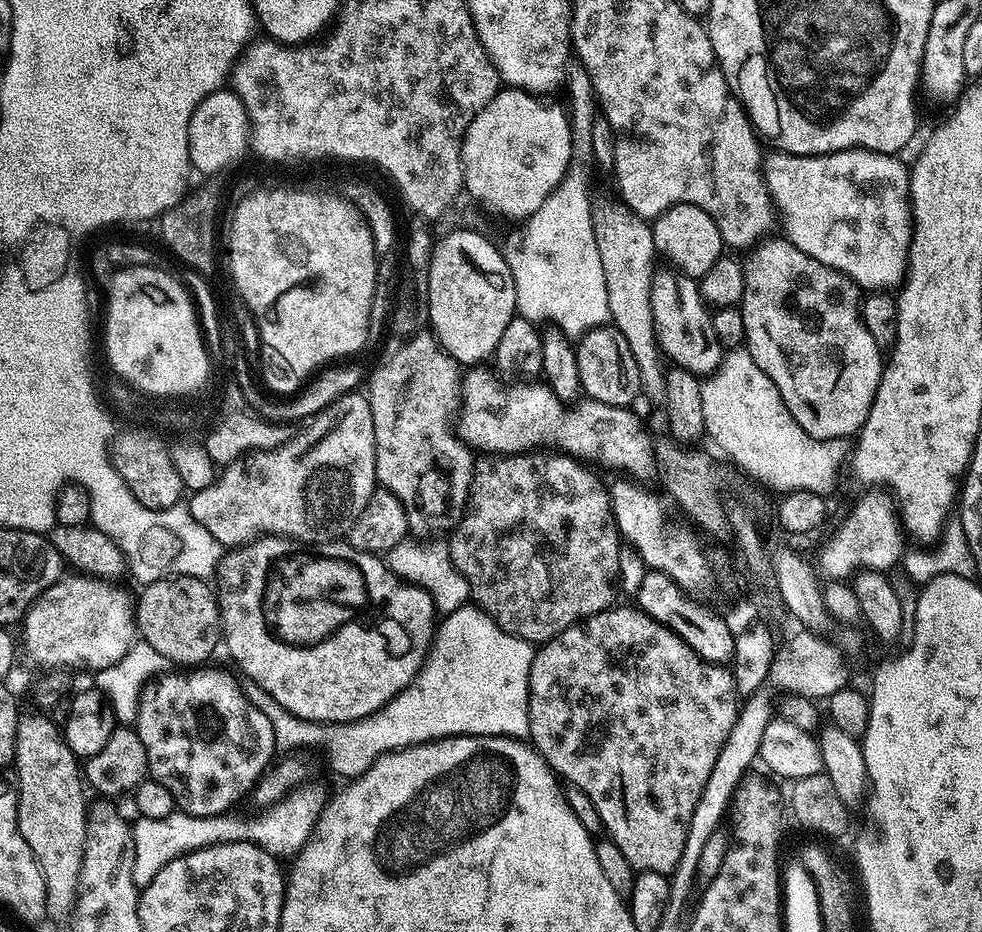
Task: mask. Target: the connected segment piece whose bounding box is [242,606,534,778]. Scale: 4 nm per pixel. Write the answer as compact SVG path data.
M465 606L447 613L439 621L432 637L432 647L418 674L386 706L361 720L352 720L349 724L321 724L318 720L303 720L290 710L283 708L266 690L262 690L254 681L245 679L242 687L246 698L266 718L274 730L274 742L284 754L292 754L295 748L320 748L328 759L328 764L343 778L355 778L364 773L379 757L387 752L399 752L401 748L410 748L413 744L427 744L430 740L440 740L444 736L528 736L528 675L534 655L534 645L528 640L511 636L502 630L475 606Z

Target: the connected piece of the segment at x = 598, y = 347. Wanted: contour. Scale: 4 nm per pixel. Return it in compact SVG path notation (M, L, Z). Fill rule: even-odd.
M603 326L590 329L575 341L578 358L578 374L583 395L590 400L597 400L615 408L627 408L635 405L636 395L642 392L638 362L626 346L626 338L615 326Z

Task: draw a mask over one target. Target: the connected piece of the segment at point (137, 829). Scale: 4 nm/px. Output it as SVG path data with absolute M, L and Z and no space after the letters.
M301 783L293 788L287 795L281 797L273 804L267 805L257 816L232 816L236 814L225 814L223 816L191 816L179 810L169 814L166 818L146 818L139 817L135 823L131 825L132 838L131 844L134 846L134 854L130 858L132 866L132 877L136 883L137 889L143 890L148 883L154 878L154 874L158 874L158 870L162 870L162 866L166 866L166 862L174 862L174 858L185 856L187 852L193 852L199 848L205 848L211 844L225 844L226 842L250 842L256 844L262 850L266 850L271 856L277 858L294 858L302 850L302 846L306 846L306 842L310 838L310 834L314 830L314 826L318 822L320 812L330 799L330 791L324 784L307 784Z

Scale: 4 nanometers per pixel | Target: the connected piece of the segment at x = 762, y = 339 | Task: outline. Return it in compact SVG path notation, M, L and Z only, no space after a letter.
M787 238L772 239L761 239L747 253L749 256L743 257L742 260L744 266L744 297L740 300L738 307L742 314L742 322L746 326L746 334L744 335L746 351L750 354L750 358L754 358L754 362L758 362L758 370L765 372L770 378L770 382L774 382L774 386L778 386L778 394L782 398L786 410L790 410L794 422L798 422L798 426L802 426L802 430L806 430L806 434L810 434L819 440L844 440L845 438L855 437L870 414L870 406L874 402L874 394L880 385L880 376L884 372L885 365L885 361L882 359L882 350L874 342L874 338L870 338L870 330L866 330L864 320L860 316L861 289L857 288L850 277L842 275L838 270L834 270L822 262L818 262L818 258L798 250L798 246L791 244Z

